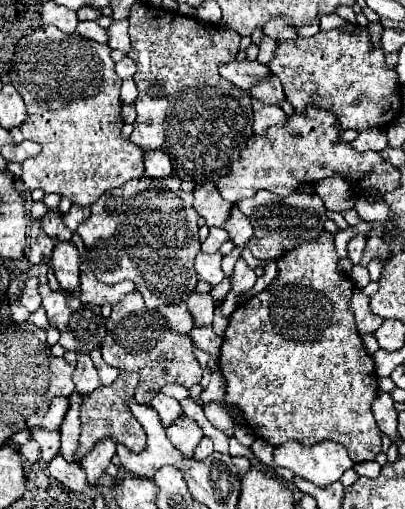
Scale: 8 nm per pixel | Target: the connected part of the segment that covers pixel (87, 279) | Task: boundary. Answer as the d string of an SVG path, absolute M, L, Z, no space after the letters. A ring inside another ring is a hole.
M82 263L80 271L82 271L82 275L80 275L79 299L82 303L98 306L103 306L104 303L116 305L118 301L122 301L122 297L126 293L134 291L134 283L132 281L122 281L122 283L116 283L116 285L100 283L92 275L92 271L88 269L86 263Z

